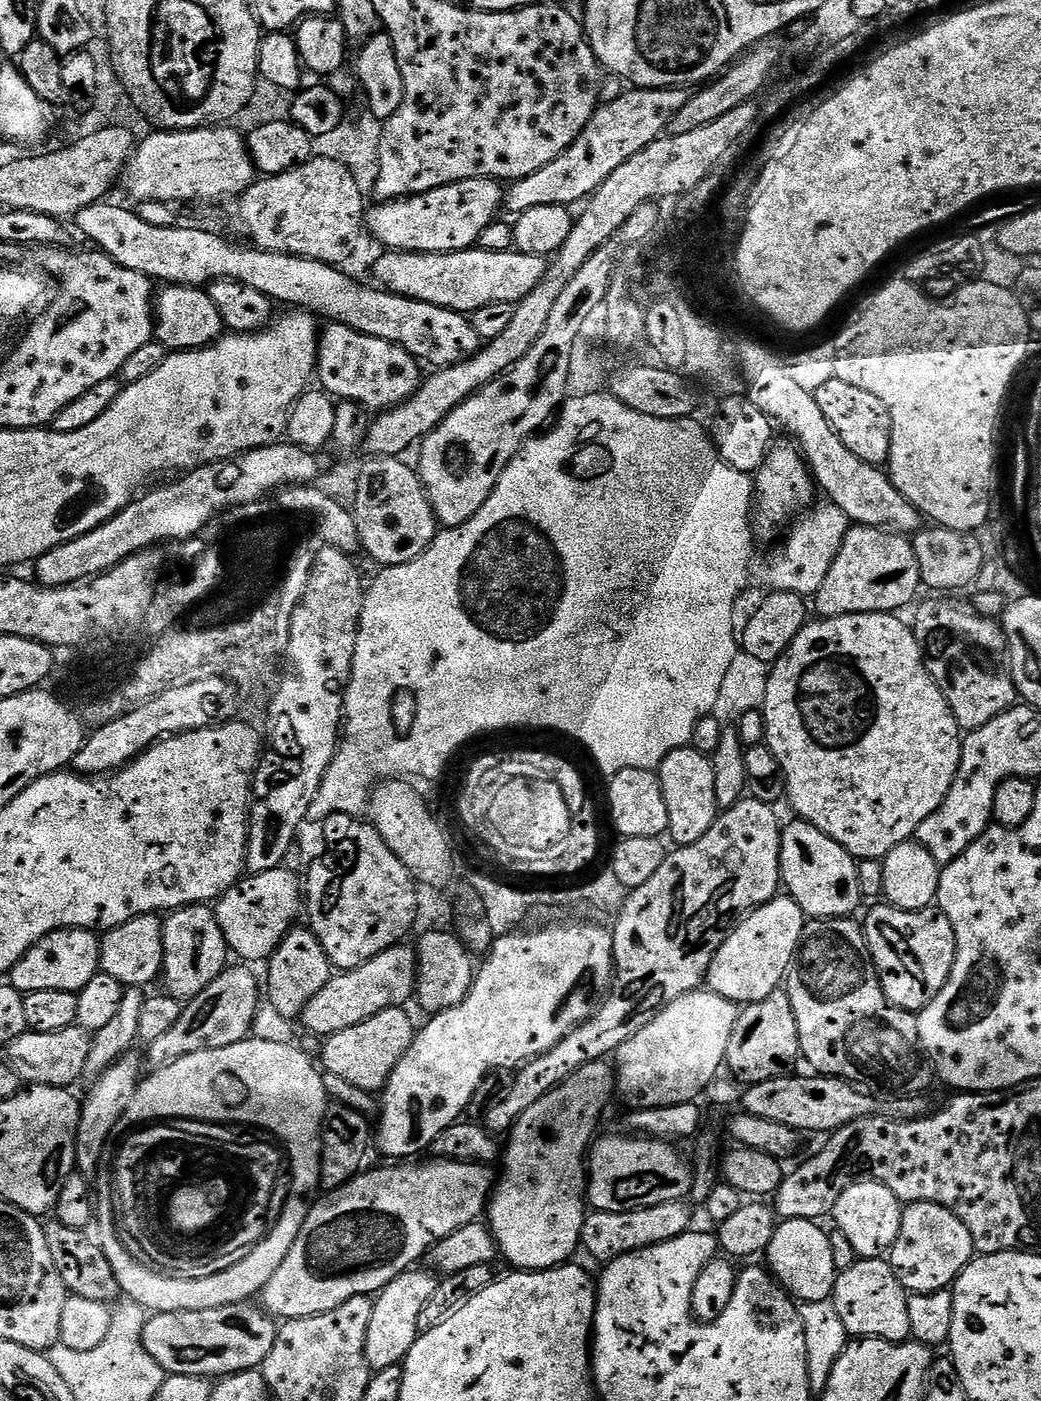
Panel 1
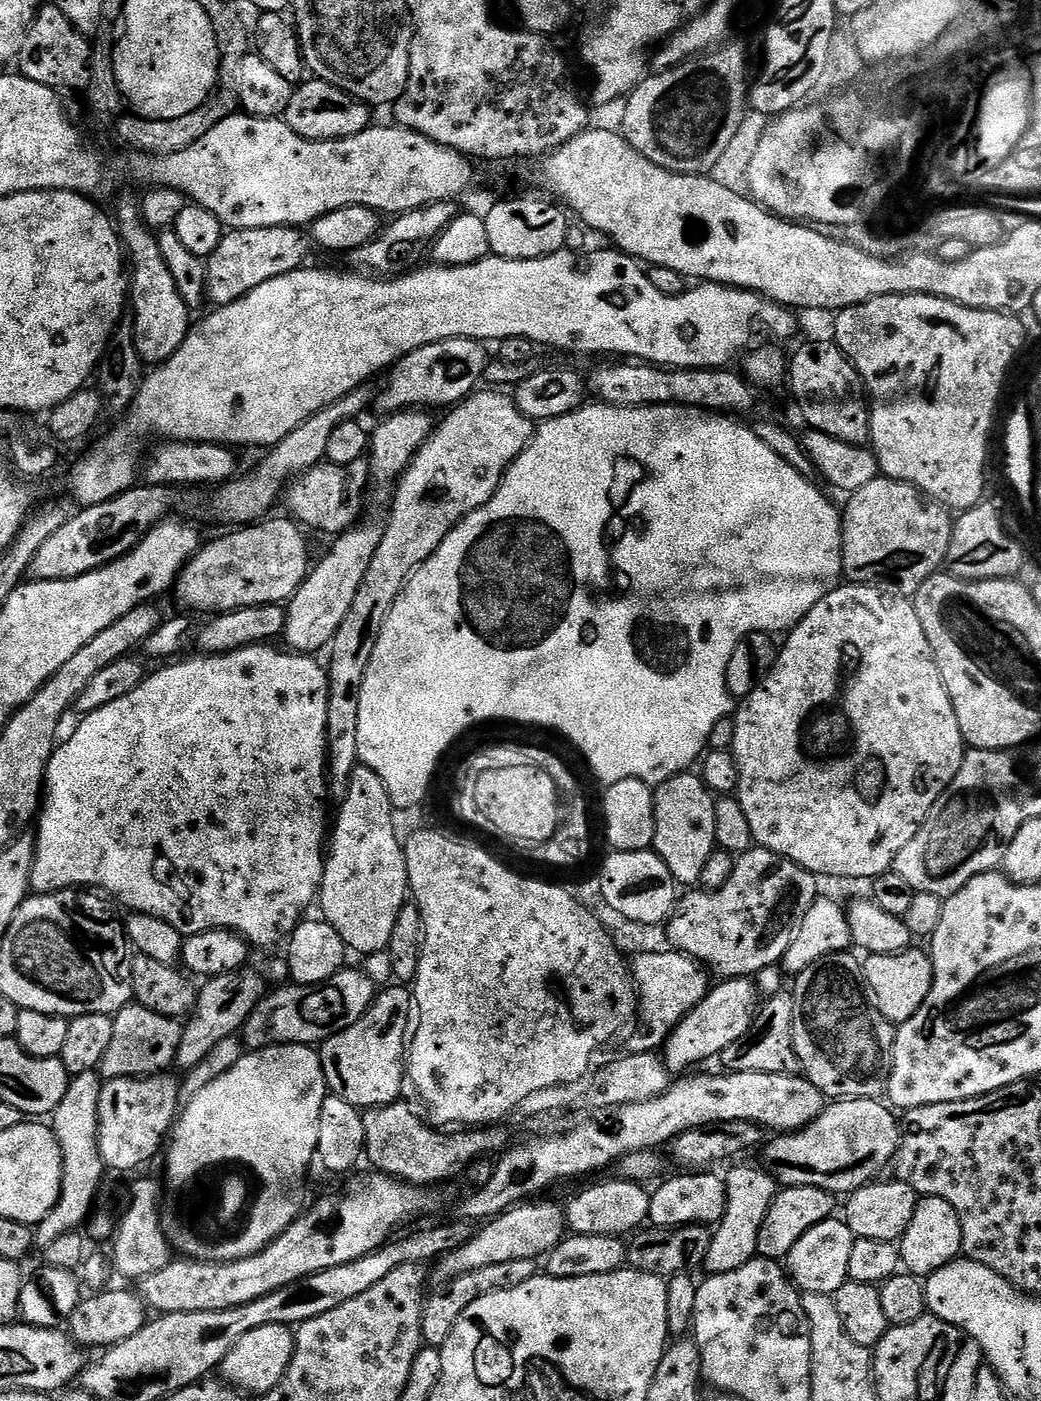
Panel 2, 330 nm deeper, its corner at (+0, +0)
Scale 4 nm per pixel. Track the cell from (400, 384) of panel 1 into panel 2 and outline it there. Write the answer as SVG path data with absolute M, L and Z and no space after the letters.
M450 338L422 346L392 365L386 376L388 381L381 386L380 393L375 393L374 408L380 414L391 414L405 410L447 409L455 406L477 391L476 383L484 380L484 371L489 363L488 352L478 340Z

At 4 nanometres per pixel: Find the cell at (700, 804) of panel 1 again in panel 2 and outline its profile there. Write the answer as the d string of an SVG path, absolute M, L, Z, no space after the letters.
M691 771L680 772L674 778L655 785L654 788L656 829L654 830L652 848L656 855L662 858L662 862L666 862L670 874L674 874L676 883L680 886L684 886L684 884L692 884L688 886L699 885L702 870L706 867L710 854L717 851L716 831L714 830L714 806L717 797L705 786L703 779L699 775L692 775Z

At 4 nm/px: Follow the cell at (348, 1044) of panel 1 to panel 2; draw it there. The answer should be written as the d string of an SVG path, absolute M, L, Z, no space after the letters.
M385 987L361 1020L319 1045L329 1093L341 1096L350 1102L350 1106L369 1110L386 1107L401 1099L400 1091L406 1088L406 1037L414 1012L413 993L404 988L407 987Z

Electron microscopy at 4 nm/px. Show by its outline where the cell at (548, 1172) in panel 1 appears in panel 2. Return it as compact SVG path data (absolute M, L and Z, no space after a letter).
M728 978L713 987L708 996L679 1023L668 1036L662 1049L665 1067L674 1076L687 1073L690 1068L703 1060L719 1057L746 1030L750 1030L752 1019L758 1007L758 991L755 983L748 978Z

